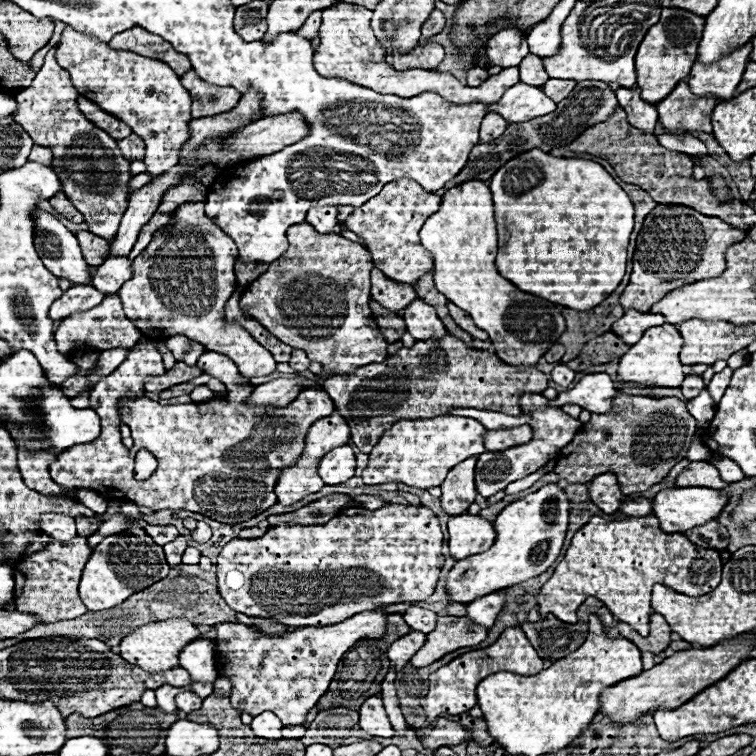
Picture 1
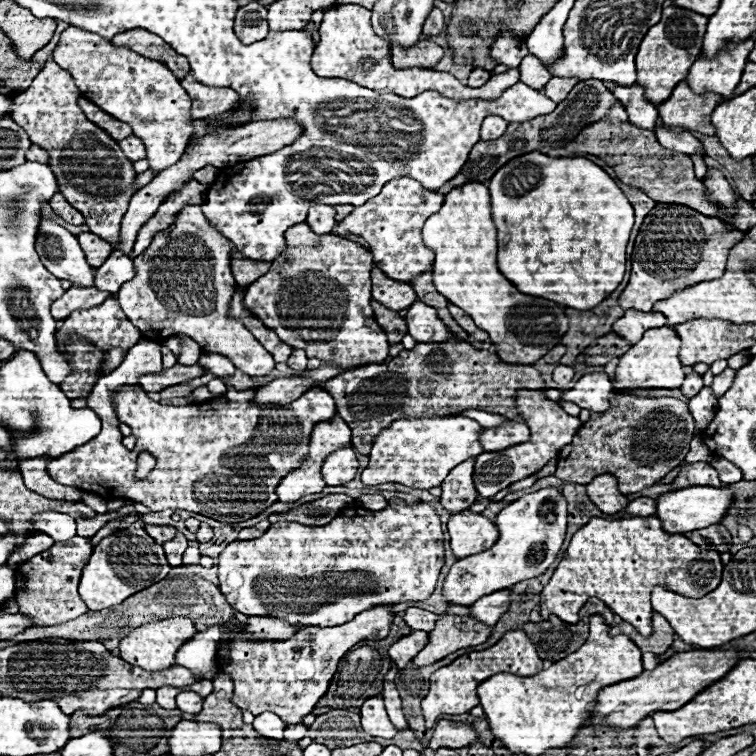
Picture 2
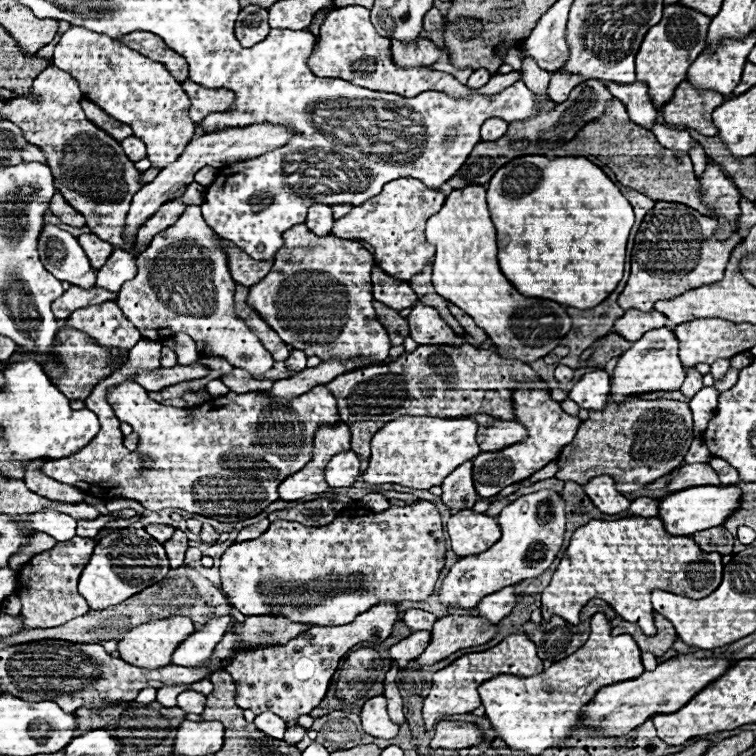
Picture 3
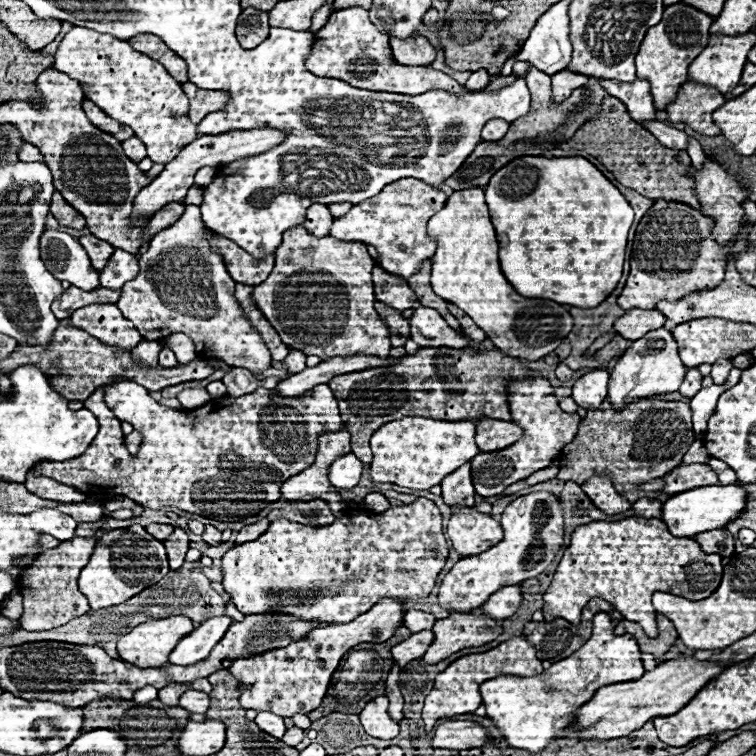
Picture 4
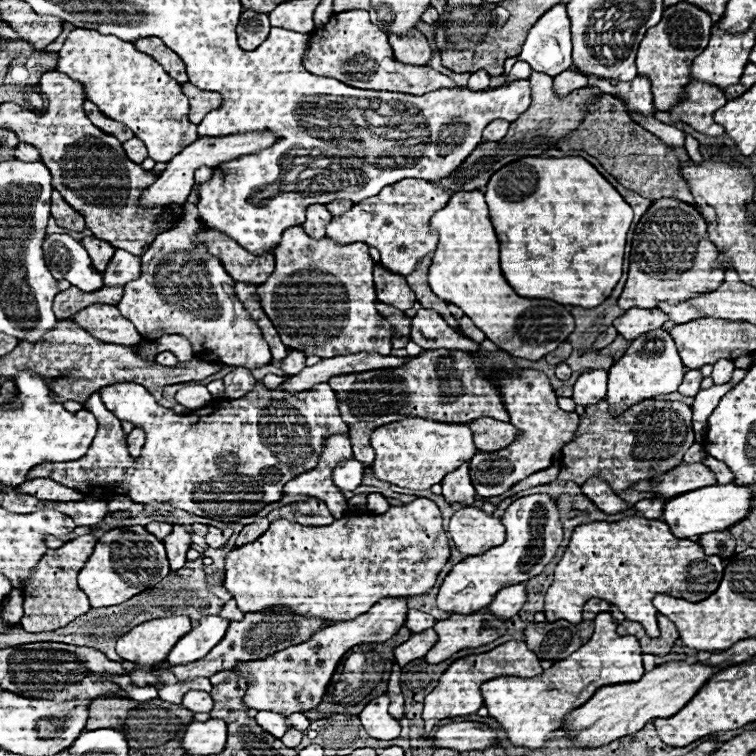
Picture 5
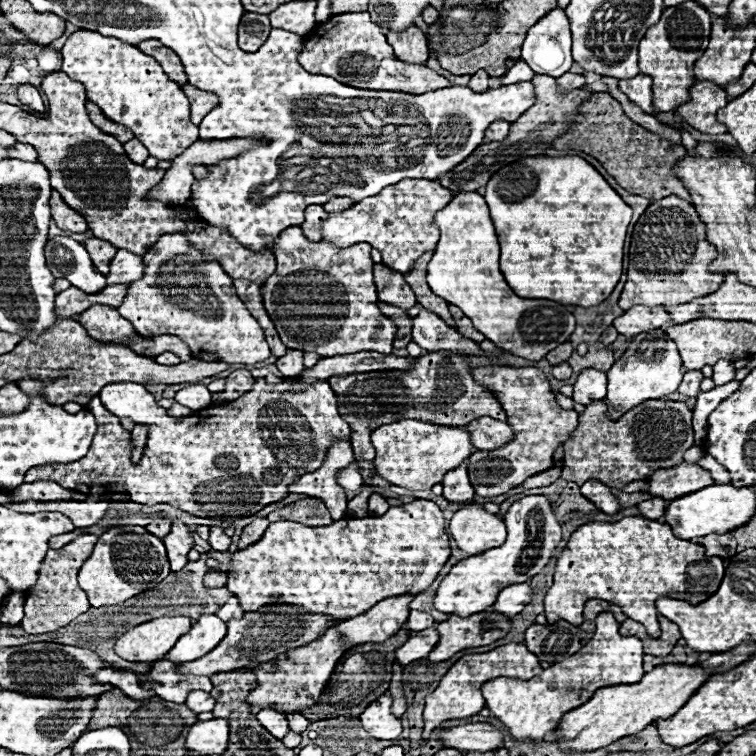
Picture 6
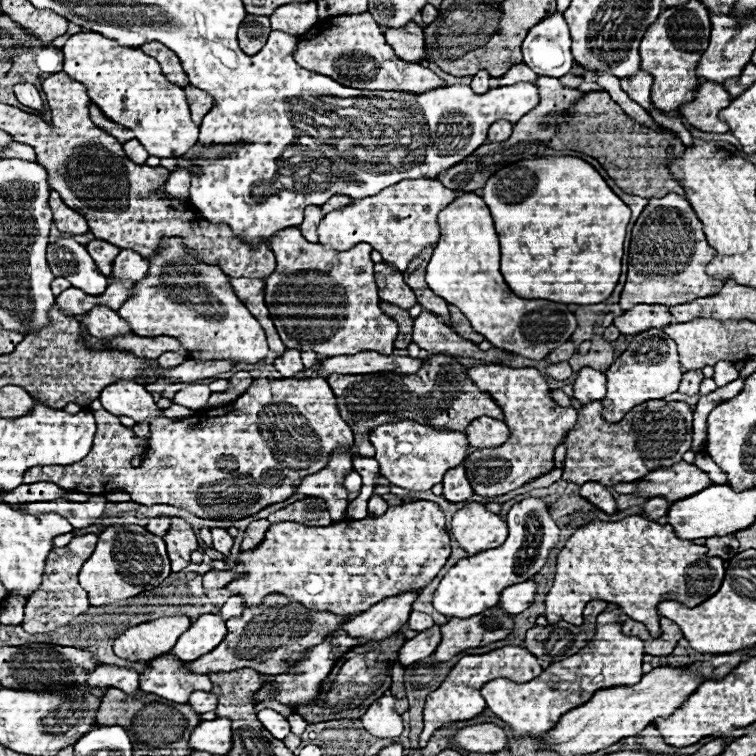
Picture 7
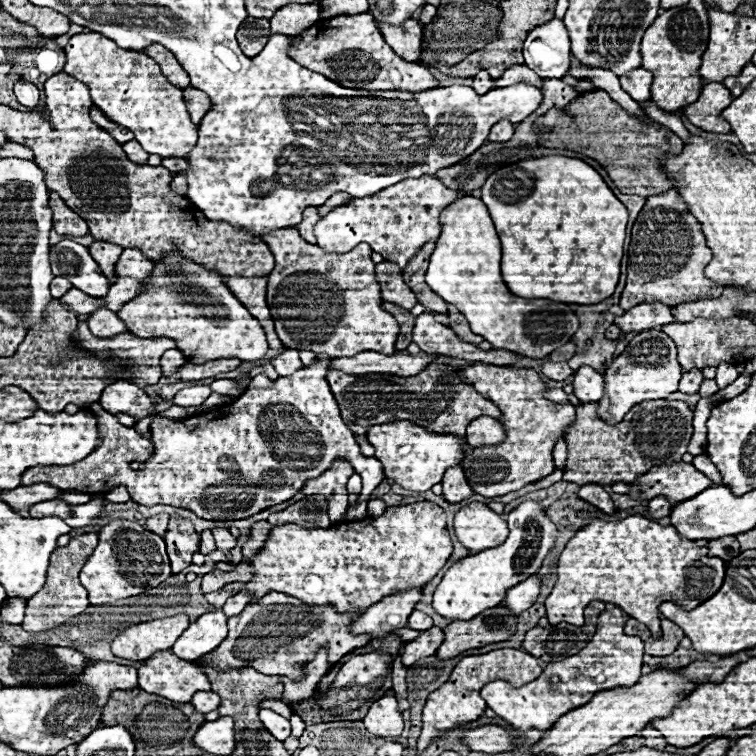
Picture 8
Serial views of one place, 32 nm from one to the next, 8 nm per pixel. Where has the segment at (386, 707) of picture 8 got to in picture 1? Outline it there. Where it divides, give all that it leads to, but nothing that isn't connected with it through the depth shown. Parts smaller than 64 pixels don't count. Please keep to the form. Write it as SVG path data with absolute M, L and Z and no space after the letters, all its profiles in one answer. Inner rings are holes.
M370 696L360 706L360 728L364 732L368 732L370 736L378 736L378 738L392 738L392 736L396 736L396 730L388 722L388 716L384 712L380 696Z

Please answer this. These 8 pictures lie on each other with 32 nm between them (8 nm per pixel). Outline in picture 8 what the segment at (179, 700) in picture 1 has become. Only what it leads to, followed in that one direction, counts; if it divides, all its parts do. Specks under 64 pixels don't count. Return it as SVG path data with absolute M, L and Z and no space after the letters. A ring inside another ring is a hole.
M196 692L192 696L192 706L196 706L202 714L208 714L220 706L220 696L216 692Z

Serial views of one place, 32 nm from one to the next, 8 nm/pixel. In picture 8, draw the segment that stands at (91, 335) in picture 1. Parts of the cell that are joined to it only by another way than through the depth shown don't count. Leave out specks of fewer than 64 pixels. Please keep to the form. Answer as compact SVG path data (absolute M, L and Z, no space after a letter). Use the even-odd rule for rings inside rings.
M100 308L94 314L90 314L90 318L86 320L92 334L100 336L100 338L112 338L116 334L124 334L124 322L120 322L120 318L116 318L114 312L110 312L108 308Z

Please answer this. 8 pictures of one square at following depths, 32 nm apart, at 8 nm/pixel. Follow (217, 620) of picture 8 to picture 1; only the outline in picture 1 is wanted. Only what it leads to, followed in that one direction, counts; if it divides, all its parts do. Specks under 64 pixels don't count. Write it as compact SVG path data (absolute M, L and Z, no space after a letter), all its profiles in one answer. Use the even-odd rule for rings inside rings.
M208 630L200 634L194 642L184 646L184 650L178 656L178 662L182 668L186 668L194 682L214 682L218 678L216 662L214 662L214 650L216 650L216 630Z

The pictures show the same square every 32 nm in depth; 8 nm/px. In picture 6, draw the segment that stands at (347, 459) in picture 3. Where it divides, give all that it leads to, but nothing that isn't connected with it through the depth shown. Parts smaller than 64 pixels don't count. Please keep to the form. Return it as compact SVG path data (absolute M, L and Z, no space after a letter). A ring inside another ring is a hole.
M350 464L346 470L342 470L338 474L338 484L348 490L348 492L356 492L360 486L362 486L362 476L360 476L360 470L356 464Z

